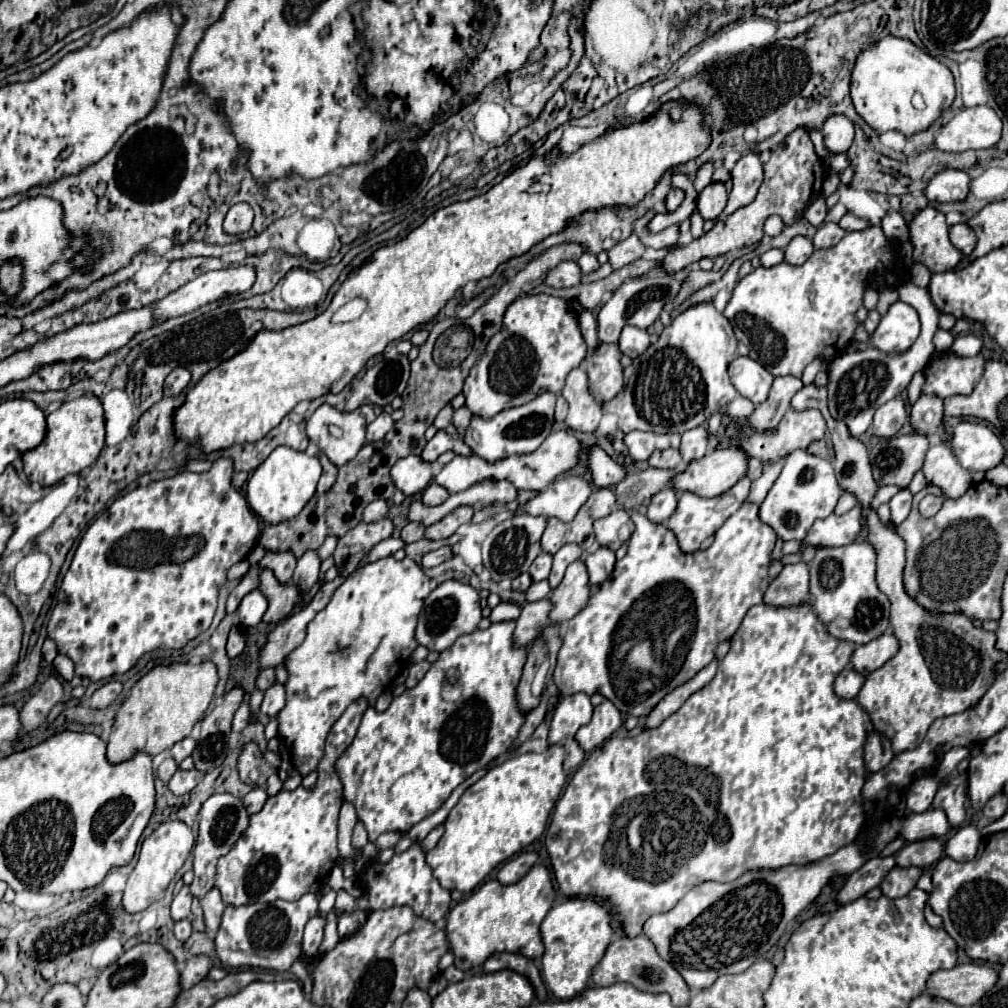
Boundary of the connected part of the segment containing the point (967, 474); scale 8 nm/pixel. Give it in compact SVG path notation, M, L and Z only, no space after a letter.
M937 443L929 449L923 465L929 485L937 485L945 499L959 499L973 483L971 471L963 469L947 443Z

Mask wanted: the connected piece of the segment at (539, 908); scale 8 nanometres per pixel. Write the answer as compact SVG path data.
M533 865L531 871L517 883L513 885L501 885L499 881L487 881L483 883L477 891L473 891L469 897L459 901L447 915L447 939L451 945L451 953L455 955L455 967L461 971L469 971L471 967L479 967L485 963L485 959L493 953L507 951L507 953L519 953L529 959L537 959L543 955L545 947L541 941L541 931L539 925L553 907L555 901L555 889L549 877L547 867L543 865Z

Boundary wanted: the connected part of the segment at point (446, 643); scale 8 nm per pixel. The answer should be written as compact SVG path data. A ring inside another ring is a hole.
M445 581L441 583L427 599L425 607L419 615L419 625L415 639L419 645L425 645L429 651L445 651L449 649L457 637L465 633L473 633L481 621L481 605L479 593L461 581Z

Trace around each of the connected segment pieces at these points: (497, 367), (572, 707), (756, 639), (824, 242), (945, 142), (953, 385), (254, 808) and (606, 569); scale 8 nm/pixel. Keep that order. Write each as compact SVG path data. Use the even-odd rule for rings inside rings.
M543 293L523 295L509 305L501 331L489 341L483 357L465 379L465 405L471 413L491 419L505 409L529 403L545 391L561 393L569 371L579 367L585 355L587 345L579 331L577 315L569 311L565 299Z
M585 693L563 697L553 713L549 725L549 743L559 743L569 735L575 735L579 727L587 725L593 713L593 705Z
M759 603L751 607L731 637L731 649L723 661L719 661L717 675L709 685L693 693L679 711L667 717L659 727L645 729L637 737L609 737L601 747L597 747L577 769L569 781L563 797L559 799L551 823L545 831L545 845L551 855L555 877L559 889L567 897L601 897L609 901L621 915L623 927L629 937L641 935L643 923L655 913L671 911L677 901L695 885L705 881L727 883L741 877L751 869L777 869L785 865L807 865L819 861L827 855L833 855L837 849L853 843L863 827L863 799L861 789L867 779L867 769L863 761L863 747L867 737L873 733L873 723L869 713L859 707L857 701L847 701L835 695L833 681L835 677L851 663L855 647L849 641L831 637L825 631L825 625L817 619L809 603L799 603L793 607L773 607ZM573 843L581 845L579 855L567 857Z
M823 223L815 237L813 237L813 247L815 249L827 249L827 247L833 247L841 241L841 237L845 235L845 231L841 231L841 227L837 223Z
M987 107L963 109L955 115L935 139L935 147L947 153L961 153L967 149L989 149L1001 139L1003 123L997 113Z
M943 351L927 363L921 393L937 395L941 399L953 395L969 395L979 383L983 369L983 357L959 357L951 351Z
M255 787L253 791L249 791L245 797L243 797L243 803L247 807L247 811L253 815L253 813L259 813L267 801L267 791L263 787Z
M601 547L601 549L597 549L597 553L593 553L585 559L585 565L589 571L591 585L601 585L615 569L615 553L609 551L607 547Z

